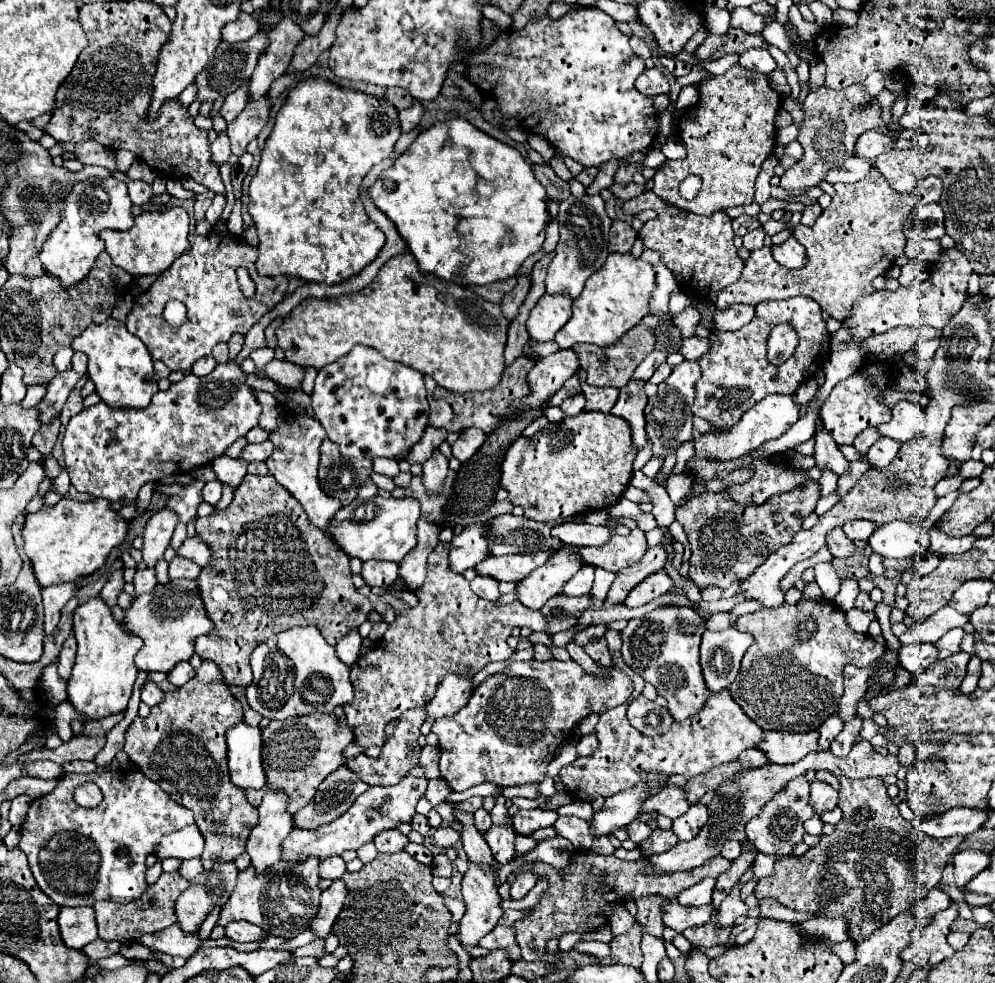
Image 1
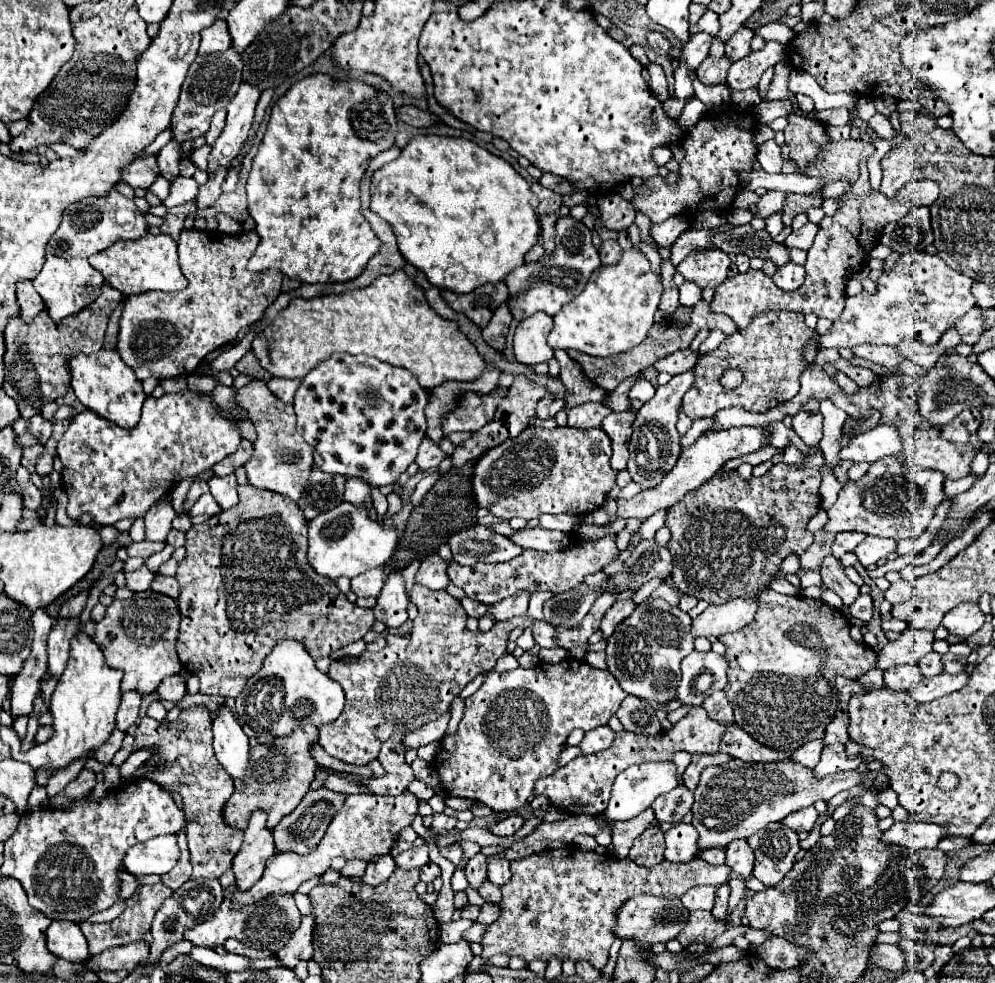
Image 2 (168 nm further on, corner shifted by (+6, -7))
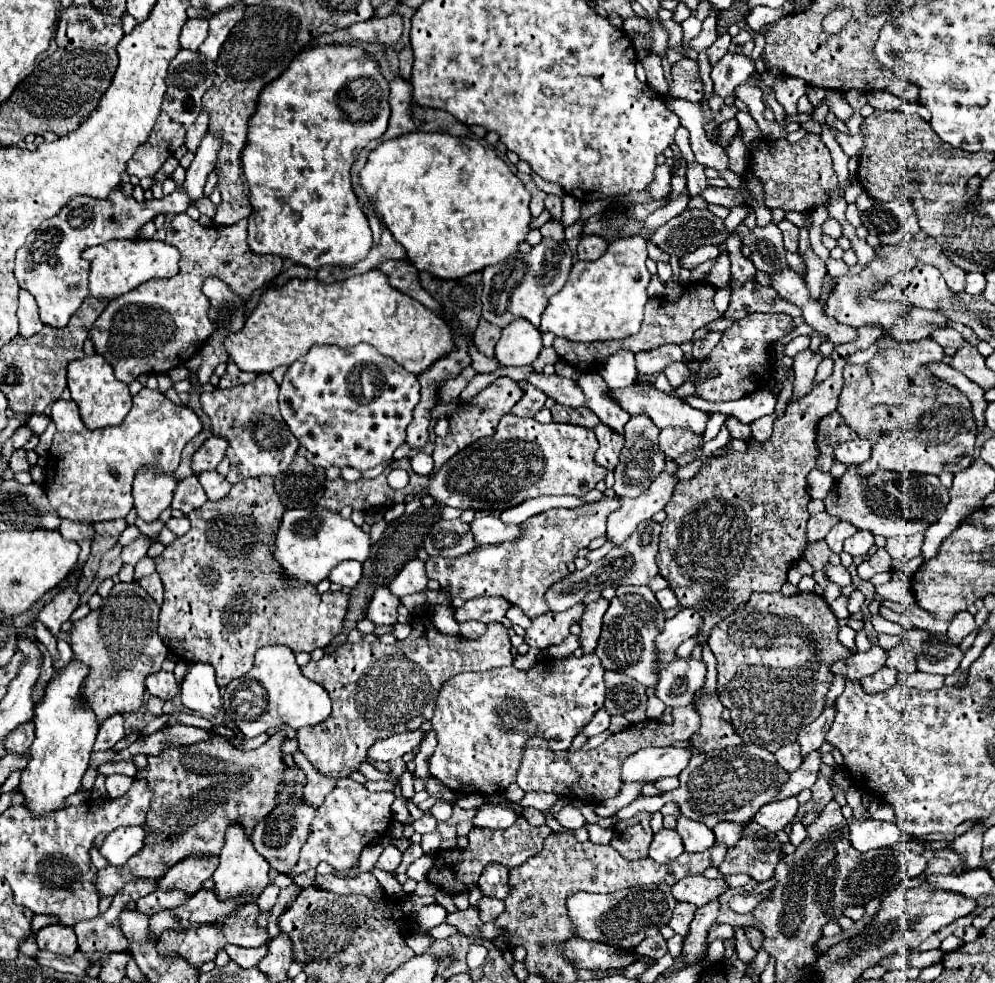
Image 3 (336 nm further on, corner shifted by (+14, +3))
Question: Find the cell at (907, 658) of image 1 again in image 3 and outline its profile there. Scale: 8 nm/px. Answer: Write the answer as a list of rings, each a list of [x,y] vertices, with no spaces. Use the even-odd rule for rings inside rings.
[[[878,669],[878,673],[872,673],[870,677],[862,679],[862,687],[866,693],[882,693],[886,689],[890,689],[892,685],[896,685],[896,677],[898,673],[894,673],[894,669]]]

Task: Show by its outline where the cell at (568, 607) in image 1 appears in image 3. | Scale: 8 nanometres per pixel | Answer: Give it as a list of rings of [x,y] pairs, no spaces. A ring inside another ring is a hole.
[[[642,521],[636,531],[618,547],[614,547],[606,557],[602,557],[596,563],[586,565],[582,571],[574,571],[566,577],[566,581],[554,583],[552,589],[546,593],[546,603],[552,611],[566,611],[574,607],[582,597],[590,591],[596,591],[600,587],[618,587],[618,585],[648,585],[650,579],[658,575],[656,567],[656,555],[658,555],[658,539],[660,539],[660,525],[656,521]]]

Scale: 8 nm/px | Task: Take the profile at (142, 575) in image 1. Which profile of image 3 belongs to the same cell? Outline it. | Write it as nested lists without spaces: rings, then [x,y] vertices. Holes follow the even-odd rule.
[[[140,533],[138,539],[134,539],[132,543],[128,543],[128,545],[122,549],[122,559],[124,559],[124,563],[136,565],[136,563],[146,555],[150,543],[152,543],[152,537]]]

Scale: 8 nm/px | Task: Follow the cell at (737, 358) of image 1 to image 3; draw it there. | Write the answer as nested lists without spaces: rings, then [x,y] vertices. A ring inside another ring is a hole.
[[[754,313],[746,315],[742,321],[736,321],[730,329],[724,331],[722,339],[710,353],[708,361],[702,363],[702,369],[696,375],[698,397],[706,401],[732,401],[742,399],[758,389],[764,389],[772,379],[772,359],[770,345],[780,337],[792,331],[792,317],[784,313]],[[718,369],[718,377],[710,377],[710,371]]]

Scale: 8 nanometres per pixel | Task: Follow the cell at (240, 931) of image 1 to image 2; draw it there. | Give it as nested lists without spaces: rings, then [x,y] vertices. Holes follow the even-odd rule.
[[[226,939],[224,947],[226,947],[226,951],[230,951],[230,953],[236,953],[236,955],[248,955],[248,957],[252,957],[252,959],[262,959],[262,957],[268,957],[268,955],[270,955],[268,951],[252,949],[252,947],[244,945],[244,943],[238,941],[238,939]]]

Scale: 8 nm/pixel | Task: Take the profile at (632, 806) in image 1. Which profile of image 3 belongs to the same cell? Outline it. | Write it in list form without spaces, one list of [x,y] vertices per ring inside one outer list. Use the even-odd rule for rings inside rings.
[[[648,747],[630,755],[622,763],[622,781],[658,781],[662,777],[676,777],[690,761],[690,749],[676,747]]]

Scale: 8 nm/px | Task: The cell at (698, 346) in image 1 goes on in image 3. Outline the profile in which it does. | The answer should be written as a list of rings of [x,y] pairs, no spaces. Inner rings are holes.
[[[662,345],[660,349],[636,353],[638,375],[660,373],[666,365],[670,365],[674,361],[682,361],[682,349],[678,345]]]

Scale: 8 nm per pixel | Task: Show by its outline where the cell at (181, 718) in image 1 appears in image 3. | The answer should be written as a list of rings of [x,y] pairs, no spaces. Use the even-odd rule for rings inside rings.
[[[190,857],[186,861],[180,861],[174,865],[174,869],[168,869],[162,883],[158,883],[158,891],[168,889],[180,889],[188,895],[194,895],[202,889],[202,883],[212,877],[214,869],[218,867],[218,857]]]

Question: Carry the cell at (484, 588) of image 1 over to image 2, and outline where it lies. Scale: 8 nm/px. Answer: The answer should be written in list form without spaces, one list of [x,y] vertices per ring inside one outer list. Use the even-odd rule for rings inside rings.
[[[468,597],[462,599],[462,605],[464,605],[464,611],[466,611],[470,617],[482,617],[482,615],[488,611],[488,605],[486,605],[486,603],[478,603],[478,601],[468,599]]]

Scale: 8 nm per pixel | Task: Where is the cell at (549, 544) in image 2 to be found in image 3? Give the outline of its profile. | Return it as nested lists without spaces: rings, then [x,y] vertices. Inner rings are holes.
[[[480,517],[470,523],[476,545],[496,545],[518,537],[520,525],[506,525],[498,517]]]

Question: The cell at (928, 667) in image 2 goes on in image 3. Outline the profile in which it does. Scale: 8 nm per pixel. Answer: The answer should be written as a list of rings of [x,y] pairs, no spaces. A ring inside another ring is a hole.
[[[900,643],[894,649],[888,649],[886,653],[888,653],[888,659],[886,659],[884,665],[890,667],[890,669],[896,669],[902,677],[916,671],[916,655],[914,655],[912,647]]]

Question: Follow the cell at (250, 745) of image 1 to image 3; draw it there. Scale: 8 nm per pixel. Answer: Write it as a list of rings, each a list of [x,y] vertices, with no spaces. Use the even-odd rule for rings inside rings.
[[[190,663],[188,671],[180,683],[182,705],[200,713],[216,715],[222,699],[220,689],[214,679],[214,667],[210,663]]]

